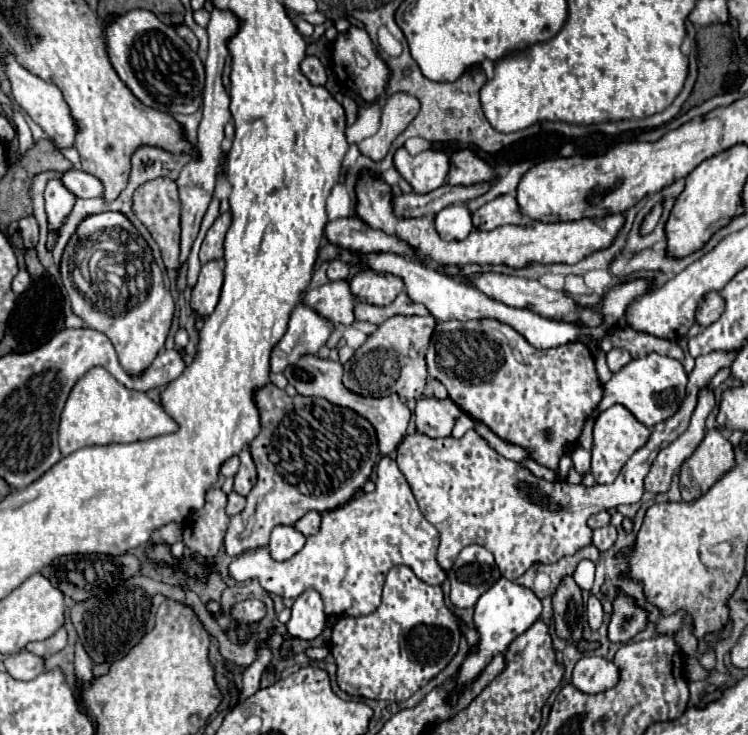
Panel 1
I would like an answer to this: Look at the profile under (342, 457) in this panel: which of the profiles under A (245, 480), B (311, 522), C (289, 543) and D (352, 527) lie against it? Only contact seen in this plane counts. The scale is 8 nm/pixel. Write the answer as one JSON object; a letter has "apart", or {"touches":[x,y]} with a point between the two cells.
{"A":{"touches":[256,471]},"B":{"touches":[306,512]},"C":{"touches":[276,526]},"D":{"touches":[343,504]}}

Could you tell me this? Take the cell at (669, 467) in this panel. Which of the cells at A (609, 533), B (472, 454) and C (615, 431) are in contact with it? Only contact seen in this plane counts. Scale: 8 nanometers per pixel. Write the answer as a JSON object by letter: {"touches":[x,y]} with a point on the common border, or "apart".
{"A":"apart","B":{"touches":[676,438]},"C":"apart"}

